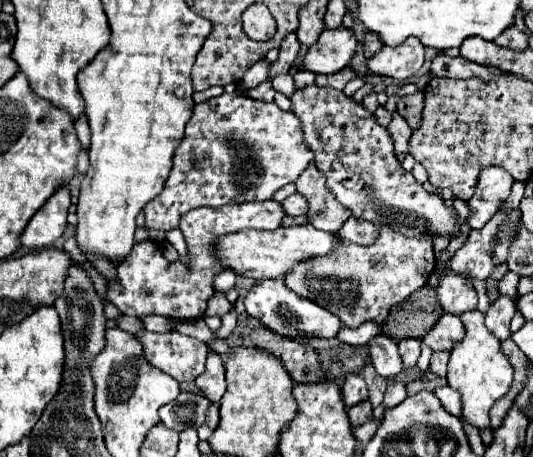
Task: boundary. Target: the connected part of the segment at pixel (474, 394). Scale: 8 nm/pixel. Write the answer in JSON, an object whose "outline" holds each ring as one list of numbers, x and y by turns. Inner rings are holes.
{"outline":[[466,311,460,315,460,319,466,327,466,335,450,351,450,365,448,365,448,375,446,375,448,385,462,393,464,421,478,429,488,429,490,427,488,411,500,397,504,397,508,393,508,389,512,385,514,367,502,353,500,341,496,341,496,337,486,329,484,313]]}

